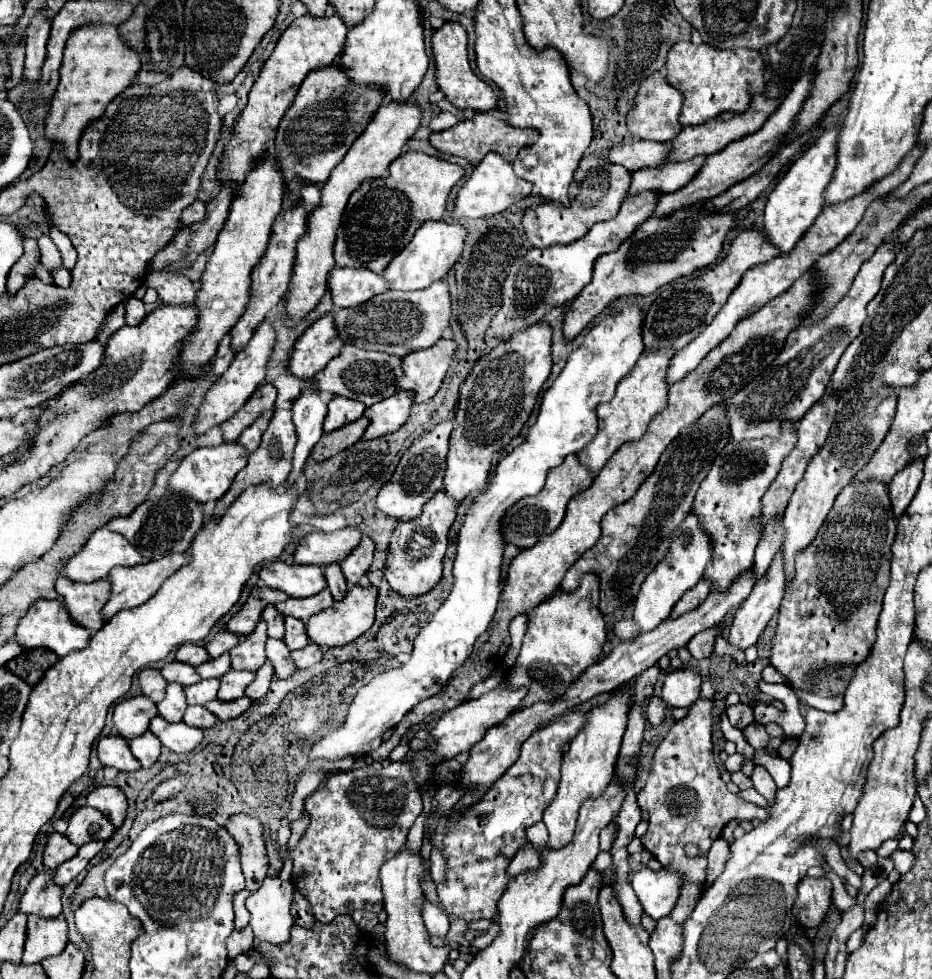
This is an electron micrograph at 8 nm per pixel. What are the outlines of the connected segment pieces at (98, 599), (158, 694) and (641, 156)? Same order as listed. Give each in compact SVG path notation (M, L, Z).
M59 576L55 590L59 594L59 602L67 608L73 622L91 630L99 630L103 626L99 612L101 604L105 604L105 596L109 596L109 580L73 584L71 580Z
M153 668L139 672L141 694L147 696L147 698L151 698L155 704L163 698L163 692L165 692L165 686L167 686L165 678L161 678L159 674L161 674L161 672L159 672L159 670L153 670Z
M633 140L629 144L613 146L607 154L607 160L613 160L613 164L621 164L629 172L635 172L637 168L643 166L665 164L669 154L671 154L671 142Z

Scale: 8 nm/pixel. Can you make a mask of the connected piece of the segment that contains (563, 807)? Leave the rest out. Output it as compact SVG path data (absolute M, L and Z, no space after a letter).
M615 690L613 698L609 702L605 702L603 706L597 706L597 708L593 708L589 712L585 728L571 740L569 752L563 756L561 780L559 780L557 796L553 798L553 802L543 812L543 822L545 822L545 826L549 830L549 838L547 838L543 848L539 848L533 842L529 842L517 852L517 856L511 858L509 868L507 868L509 870L507 872L509 880L513 880L515 876L519 876L523 872L531 872L531 870L539 868L541 854L545 850L559 850L565 844L569 844L573 834L575 834L575 826L577 826L577 816L579 816L581 804L585 800L601 796L605 792L605 788L609 786L609 782L613 780L613 768L617 764L621 738L623 738L623 732L625 732L625 720L627 720L627 712L629 712L627 700L629 700L629 692L627 690Z

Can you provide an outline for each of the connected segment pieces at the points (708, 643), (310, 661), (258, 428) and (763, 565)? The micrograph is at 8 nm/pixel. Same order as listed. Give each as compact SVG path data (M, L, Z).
M705 630L705 632L699 632L697 636L693 636L693 640L687 644L691 656L695 660L701 660L701 658L709 658L711 652L713 652L713 642L715 642L715 636L717 636L719 630Z
M309 642L305 648L291 652L291 658L293 658L293 662L295 662L297 668L309 668L309 666L313 666L315 662L321 660L321 654L323 654L321 648L319 648L317 644Z
M265 412L265 416L261 416L261 420L257 420L257 424L251 424L247 430L243 430L243 434L237 438L237 442L247 448L247 452L253 452L259 442L261 442L261 436L269 424L269 418L271 418L271 412Z
M781 522L777 526L767 526L765 534L761 536L757 550L755 550L755 564L753 564L753 578L759 582L765 572L769 570L775 554L781 548Z

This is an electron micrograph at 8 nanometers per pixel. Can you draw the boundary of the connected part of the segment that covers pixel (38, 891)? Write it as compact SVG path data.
M41 872L29 882L21 896L19 912L35 914L39 918L53 918L61 914L61 888L53 884L51 874L53 872Z

